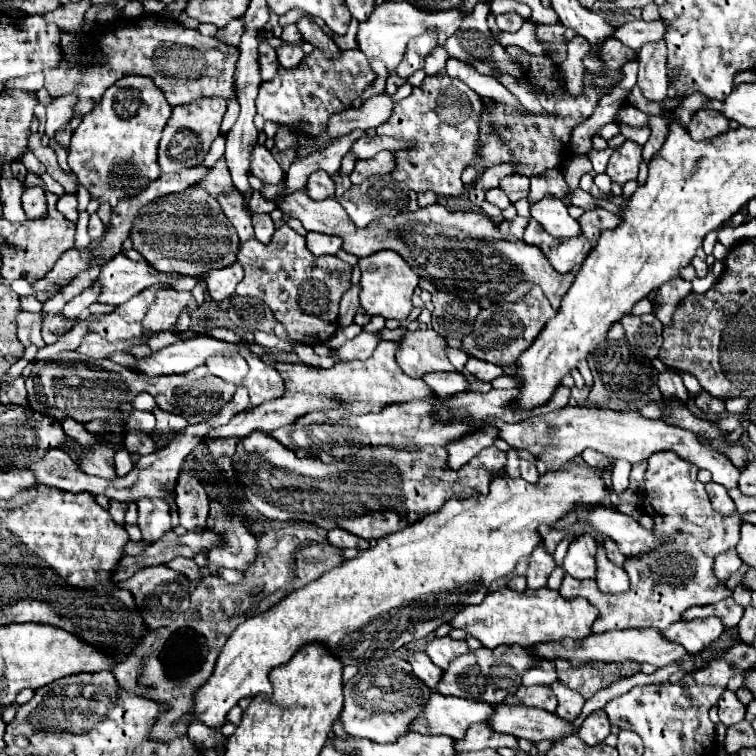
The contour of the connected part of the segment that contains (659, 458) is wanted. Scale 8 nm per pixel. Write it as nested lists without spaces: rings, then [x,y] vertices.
[[[657,452],[647,460],[647,464],[643,508],[653,516],[655,530],[663,532],[663,536],[669,538],[665,548],[651,552],[651,556],[637,556],[635,560],[627,558],[631,588],[623,594],[603,594],[593,580],[577,580],[569,574],[563,576],[563,584],[559,588],[565,600],[581,596],[599,610],[599,616],[591,626],[593,634],[625,628],[665,630],[677,622],[681,618],[681,612],[687,608],[715,604],[731,596],[725,584],[719,584],[719,580],[711,576],[711,564],[717,554],[737,546],[741,528],[739,514],[735,512],[731,516],[723,516],[715,512],[705,492],[705,484],[697,480],[699,468],[687,464],[685,460],[679,460],[675,452]]]

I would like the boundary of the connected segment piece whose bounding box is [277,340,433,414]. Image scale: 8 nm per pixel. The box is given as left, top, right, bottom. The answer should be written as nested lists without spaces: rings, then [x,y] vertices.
[[[383,340],[375,354],[367,360],[353,360],[353,362],[339,362],[331,370],[319,370],[307,364],[289,364],[279,362],[279,368],[285,382],[287,382],[287,394],[297,392],[309,392],[309,394],[327,394],[327,396],[339,396],[345,400],[344,409],[349,409],[354,414],[363,414],[374,410],[380,410],[393,402],[410,400],[433,400],[431,390],[415,378],[409,378],[401,372],[401,368],[395,362],[395,352],[399,350],[397,342]]]

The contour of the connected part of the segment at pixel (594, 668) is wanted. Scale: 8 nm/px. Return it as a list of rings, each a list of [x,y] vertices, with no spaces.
[[[623,662],[623,664],[589,664],[587,668],[571,668],[571,664],[557,664],[559,680],[571,690],[579,692],[585,700],[597,694],[603,688],[609,688],[613,682],[621,678],[629,678],[641,672],[639,664]]]

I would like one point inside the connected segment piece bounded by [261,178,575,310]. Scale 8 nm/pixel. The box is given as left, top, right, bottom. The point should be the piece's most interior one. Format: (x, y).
(460, 252)

